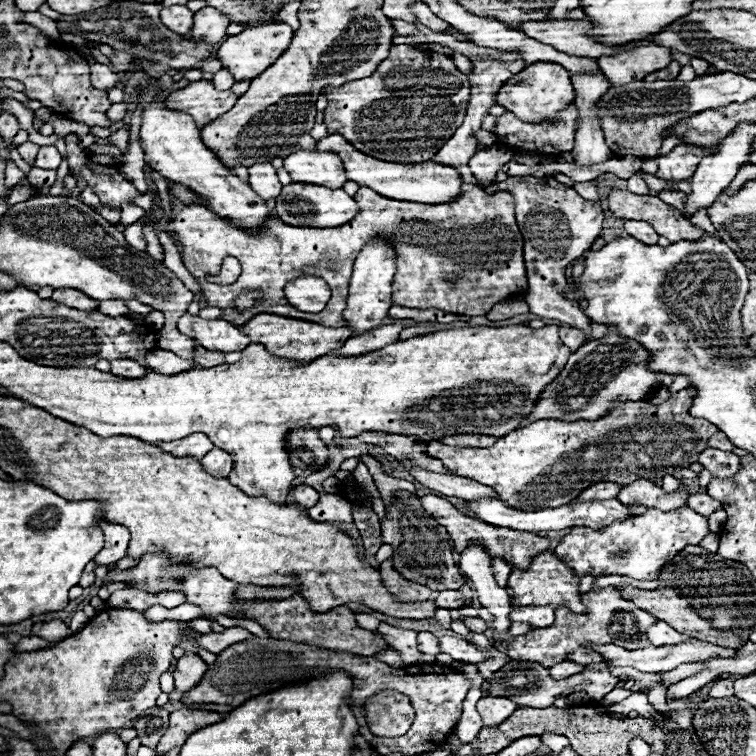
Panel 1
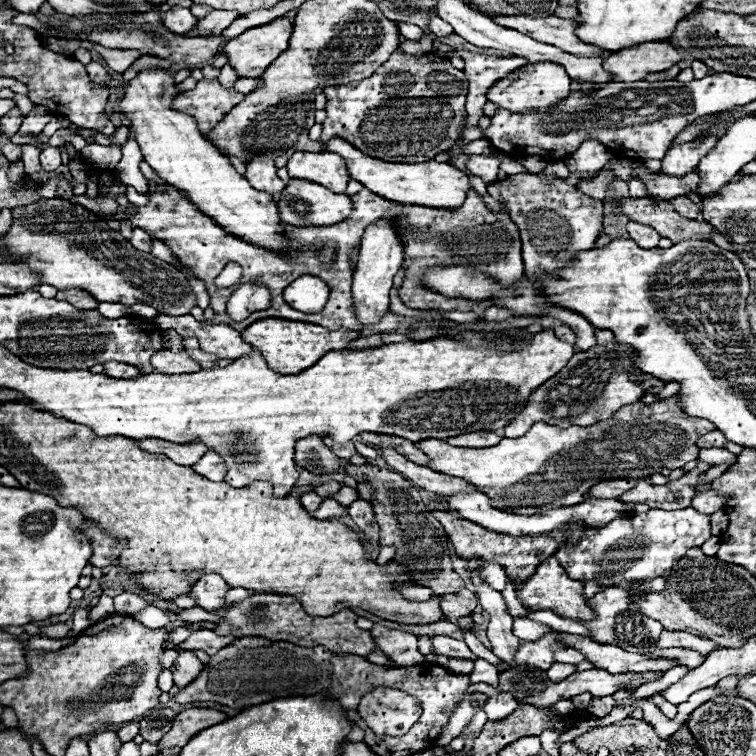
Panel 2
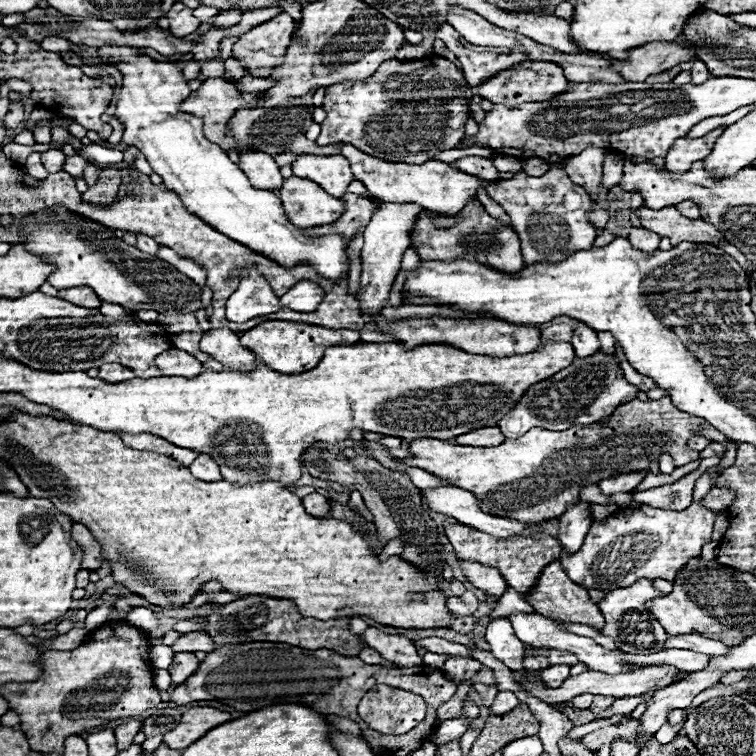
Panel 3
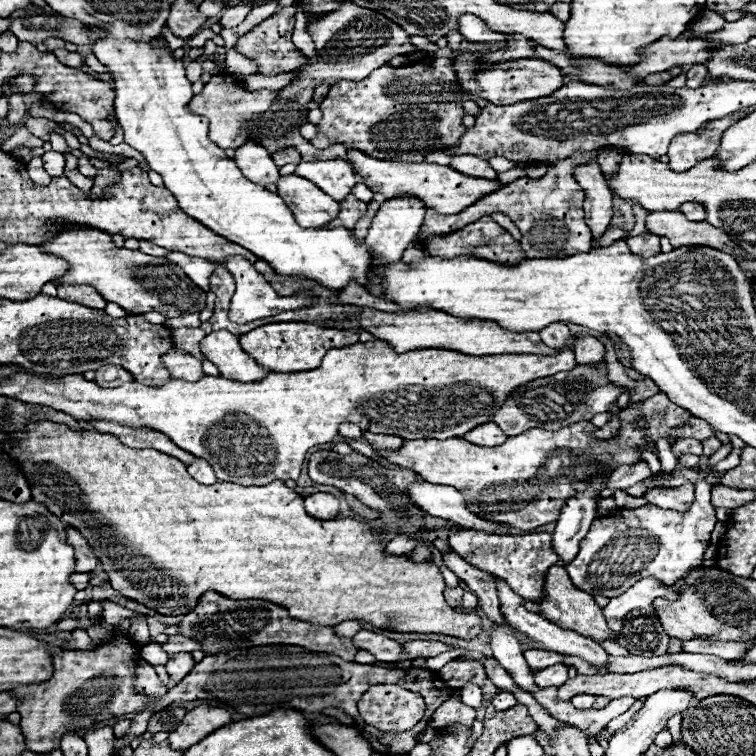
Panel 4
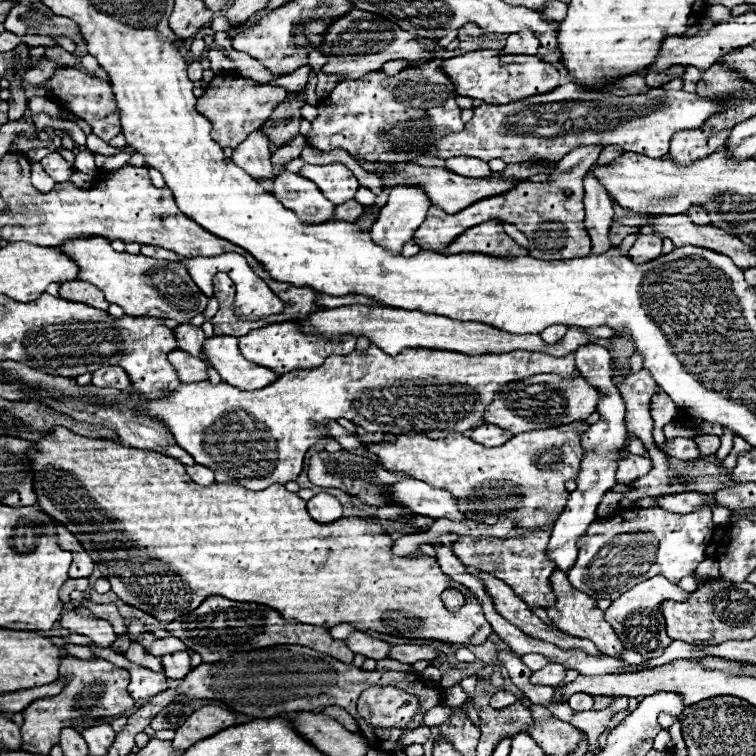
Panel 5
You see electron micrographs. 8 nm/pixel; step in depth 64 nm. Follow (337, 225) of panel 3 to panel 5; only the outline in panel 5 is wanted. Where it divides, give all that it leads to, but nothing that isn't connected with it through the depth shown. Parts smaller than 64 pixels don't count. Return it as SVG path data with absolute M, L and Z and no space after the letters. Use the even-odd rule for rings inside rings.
M352 198L352 200L348 200L348 202L340 204L340 206L336 206L336 214L334 214L334 216L336 216L336 220L354 222L356 218L362 216L362 212L364 212L364 206L358 204L358 202Z

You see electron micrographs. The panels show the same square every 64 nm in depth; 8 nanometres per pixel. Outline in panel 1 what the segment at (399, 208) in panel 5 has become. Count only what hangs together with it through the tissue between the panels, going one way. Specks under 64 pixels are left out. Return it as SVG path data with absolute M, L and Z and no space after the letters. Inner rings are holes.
M372 240L360 250L360 254L354 262L354 274L352 274L350 288L348 288L346 308L342 312L346 326L356 330L356 334L368 332L368 330L380 326L382 318L386 318L388 308L392 306L392 278L396 272L394 260L396 260L396 254L394 254L392 246L388 246L382 240Z

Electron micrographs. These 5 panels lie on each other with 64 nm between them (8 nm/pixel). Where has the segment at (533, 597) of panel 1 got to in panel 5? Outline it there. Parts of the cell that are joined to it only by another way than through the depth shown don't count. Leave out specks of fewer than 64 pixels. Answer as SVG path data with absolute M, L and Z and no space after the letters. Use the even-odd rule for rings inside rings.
M558 568L550 576L550 586L552 586L552 592L556 594L556 604L550 606L550 608L546 608L552 624L556 628L560 628L562 632L566 632L566 634L572 634L572 636L578 636L578 638L586 638L586 640L596 642L596 648L602 654L608 654L608 656L618 658L624 646L622 646L620 638L616 636L616 632L612 630L612 626L604 620L604 612L596 606L596 600L590 598L588 594L580 592L580 590L574 590L574 586L568 582L566 574L562 570L558 570Z

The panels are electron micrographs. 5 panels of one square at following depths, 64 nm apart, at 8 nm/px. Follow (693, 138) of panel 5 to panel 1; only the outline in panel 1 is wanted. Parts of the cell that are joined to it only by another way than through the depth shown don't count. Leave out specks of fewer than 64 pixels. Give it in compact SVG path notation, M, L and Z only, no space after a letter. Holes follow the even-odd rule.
M678 144L672 152L658 158L656 176L662 180L688 180L694 174L700 160L708 154L712 154L710 148Z

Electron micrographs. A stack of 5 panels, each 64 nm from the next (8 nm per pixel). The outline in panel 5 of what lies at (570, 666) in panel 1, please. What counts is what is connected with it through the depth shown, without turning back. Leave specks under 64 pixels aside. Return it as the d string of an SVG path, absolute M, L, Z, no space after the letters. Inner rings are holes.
M548 664L542 670L534 672L530 680L534 684L540 684L540 686L558 686L558 684L564 682L564 676L566 676L566 668L564 666L560 666L560 664Z

